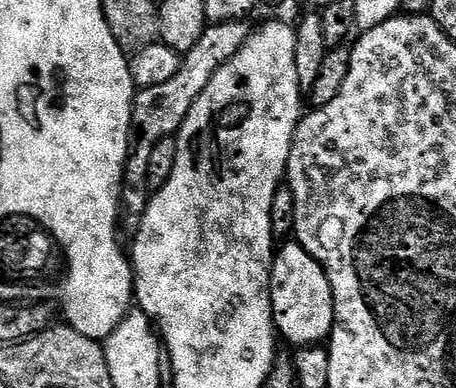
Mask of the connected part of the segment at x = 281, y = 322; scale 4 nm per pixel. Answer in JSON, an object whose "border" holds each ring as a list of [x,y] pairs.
{"border":[[[292,241],[275,255],[275,271],[273,276],[273,322],[280,338],[294,343],[297,349],[309,349],[321,345],[333,334],[335,322],[335,302],[333,287],[329,283],[329,274],[321,267],[320,261],[311,255],[300,242]]]}

